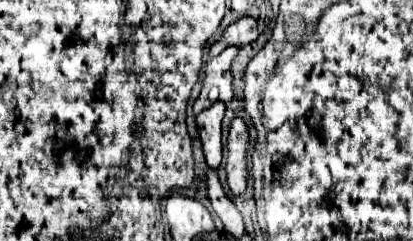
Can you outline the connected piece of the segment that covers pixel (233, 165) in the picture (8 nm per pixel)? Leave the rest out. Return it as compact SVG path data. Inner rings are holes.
M236 117L228 131L228 159L226 159L226 175L228 187L234 195L244 193L246 189L246 147L248 147L248 127Z

